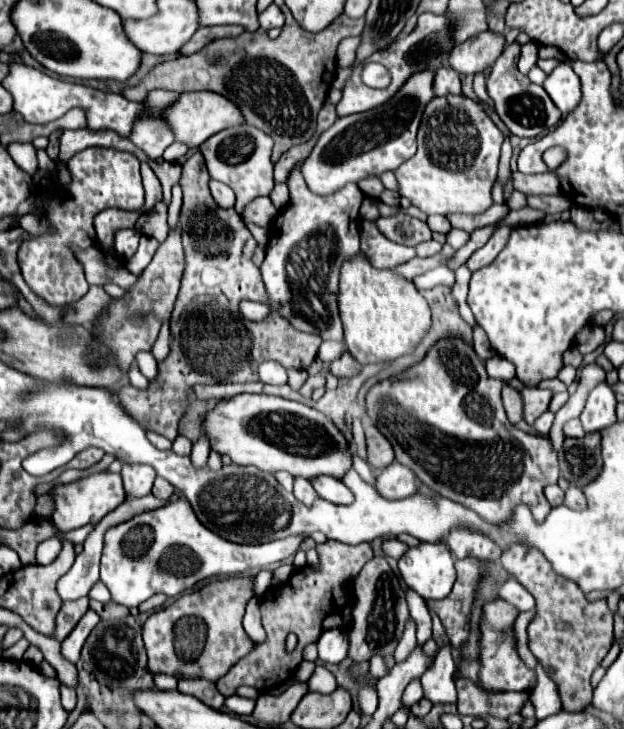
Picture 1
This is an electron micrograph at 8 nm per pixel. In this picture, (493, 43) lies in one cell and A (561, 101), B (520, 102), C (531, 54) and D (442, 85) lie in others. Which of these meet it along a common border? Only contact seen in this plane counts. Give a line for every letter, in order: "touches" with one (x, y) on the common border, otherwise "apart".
A: apart
B: touches (498, 57)
C: apart
D: touches (454, 69)

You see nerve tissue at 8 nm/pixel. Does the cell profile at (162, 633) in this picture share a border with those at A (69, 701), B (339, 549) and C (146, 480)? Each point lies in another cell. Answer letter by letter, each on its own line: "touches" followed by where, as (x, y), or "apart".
A: apart
B: touches (235, 662)
C: apart

